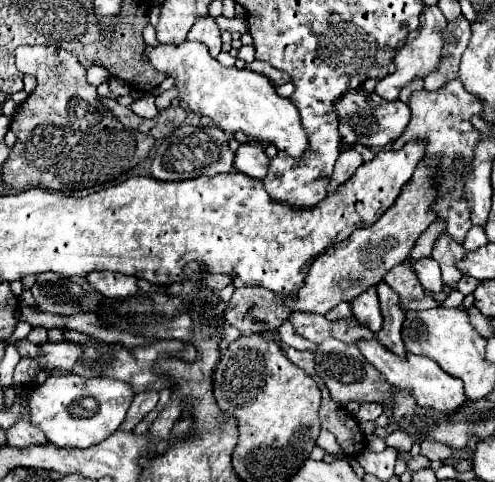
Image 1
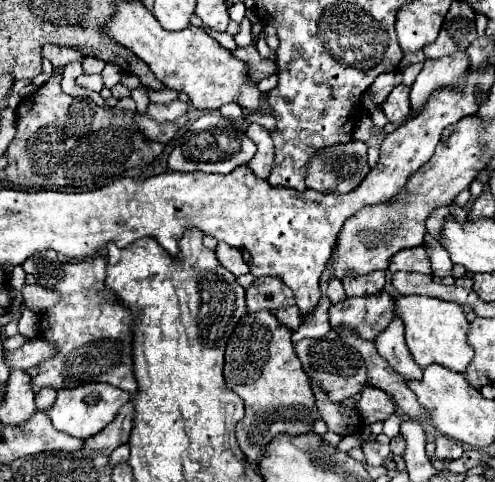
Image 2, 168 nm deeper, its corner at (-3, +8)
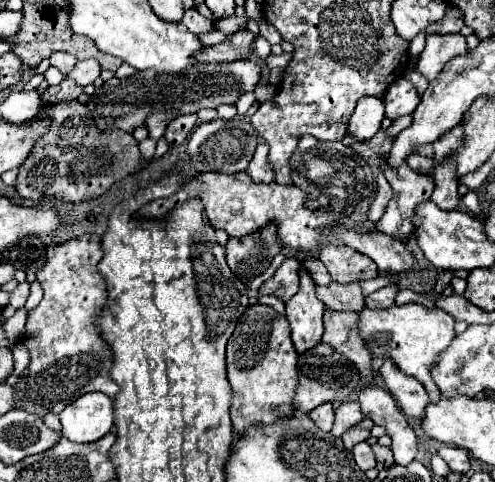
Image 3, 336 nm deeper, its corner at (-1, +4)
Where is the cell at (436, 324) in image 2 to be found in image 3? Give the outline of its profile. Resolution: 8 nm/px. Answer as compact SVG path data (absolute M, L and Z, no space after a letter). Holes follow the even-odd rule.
M404 304L392 308L362 308L358 312L358 336L362 338L364 346L370 350L372 356L390 358L404 374L414 376L424 384L430 394L430 402L438 402L440 394L430 380L430 364L438 358L438 352L450 344L454 334L454 318L440 308L428 310L420 304Z

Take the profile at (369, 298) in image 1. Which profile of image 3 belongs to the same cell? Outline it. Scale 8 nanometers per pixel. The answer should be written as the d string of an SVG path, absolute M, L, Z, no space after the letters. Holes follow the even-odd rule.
M324 246L318 250L318 258L328 268L332 280L340 284L378 276L378 266L360 252L354 252L350 246Z

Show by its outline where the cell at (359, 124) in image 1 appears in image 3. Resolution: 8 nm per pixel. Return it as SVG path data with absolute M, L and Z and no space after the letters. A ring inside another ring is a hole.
M398 78L388 90L390 90L390 94L386 92L384 104L386 104L386 116L390 120L396 120L404 114L412 114L416 104L420 102L418 90L406 78Z

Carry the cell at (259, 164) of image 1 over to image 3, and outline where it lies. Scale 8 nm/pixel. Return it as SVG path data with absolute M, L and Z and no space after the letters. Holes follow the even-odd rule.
M264 142L258 144L248 166L248 174L254 178L254 182L274 182L274 170L268 162L268 146Z

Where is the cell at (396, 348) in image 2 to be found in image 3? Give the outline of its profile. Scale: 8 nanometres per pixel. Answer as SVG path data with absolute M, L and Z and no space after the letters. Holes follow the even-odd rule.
M384 360L382 368L380 368L380 376L384 378L388 392L394 396L400 410L414 420L422 420L424 408L430 402L424 386L418 380L414 380L412 376L406 376L398 368L394 368L394 364L390 364L390 360Z

